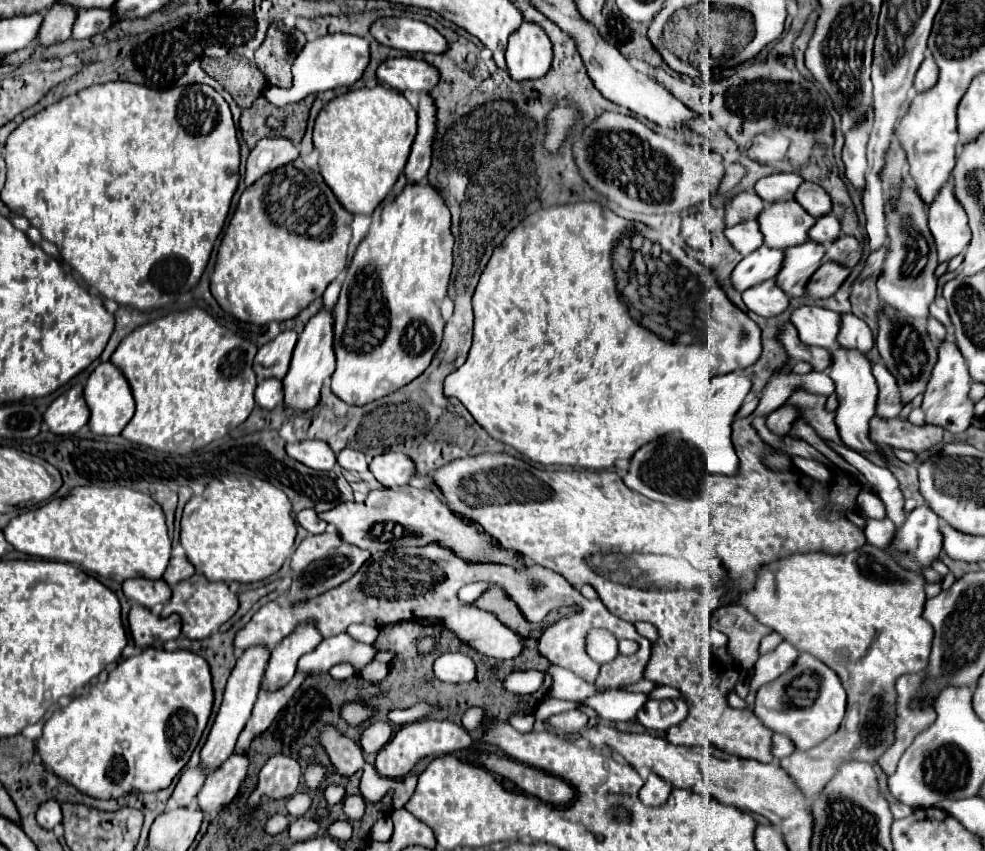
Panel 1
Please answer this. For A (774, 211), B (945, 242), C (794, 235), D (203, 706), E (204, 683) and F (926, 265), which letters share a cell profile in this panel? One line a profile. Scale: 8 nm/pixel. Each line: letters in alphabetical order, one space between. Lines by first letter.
A C
B
D E
F

